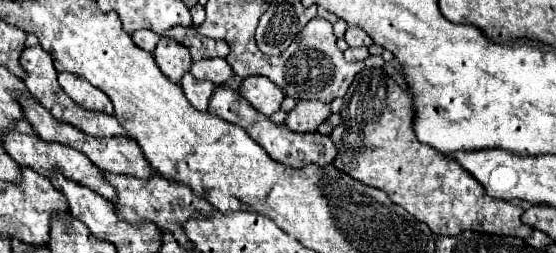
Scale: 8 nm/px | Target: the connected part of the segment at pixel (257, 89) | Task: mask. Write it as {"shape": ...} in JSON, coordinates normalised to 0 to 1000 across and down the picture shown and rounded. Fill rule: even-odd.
{"shape":[[[455,296],[455,304],[444,304],[437,312],[433,344],[430,344],[430,368],[473,455],[491,455],[502,423],[505,423],[505,399],[509,399],[509,368],[505,352],[495,344],[491,320],[484,320],[480,304],[466,304],[466,296]]]}

